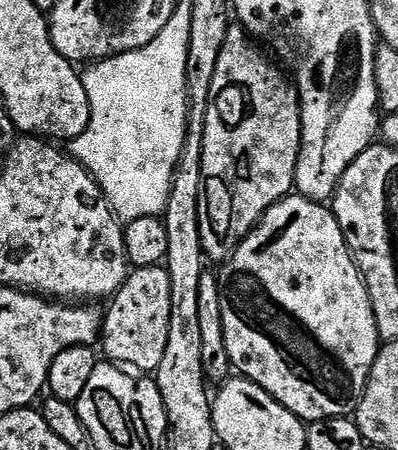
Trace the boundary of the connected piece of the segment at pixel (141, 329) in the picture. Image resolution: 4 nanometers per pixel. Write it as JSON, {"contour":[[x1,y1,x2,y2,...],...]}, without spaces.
{"contour":[[162,266,137,267,126,275,126,282,113,295,110,304,100,335,100,346,106,349,105,357,111,363,138,372,157,371,160,360,164,360,164,348,168,348,168,328,174,307,174,286,169,272]]}

